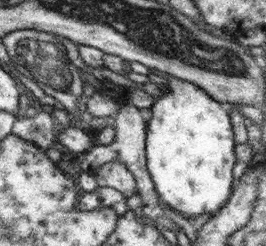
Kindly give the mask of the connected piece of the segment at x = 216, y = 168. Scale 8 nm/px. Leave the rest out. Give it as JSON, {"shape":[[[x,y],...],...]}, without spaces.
{"shape":[[[171,76],[158,81],[164,87],[164,91],[149,107],[152,117],[147,121],[145,140],[148,172],[153,179],[156,192],[168,207],[180,212],[186,219],[196,219],[204,214],[212,217],[224,207],[234,191],[232,174],[237,160],[229,108],[197,85],[177,77]]]}

